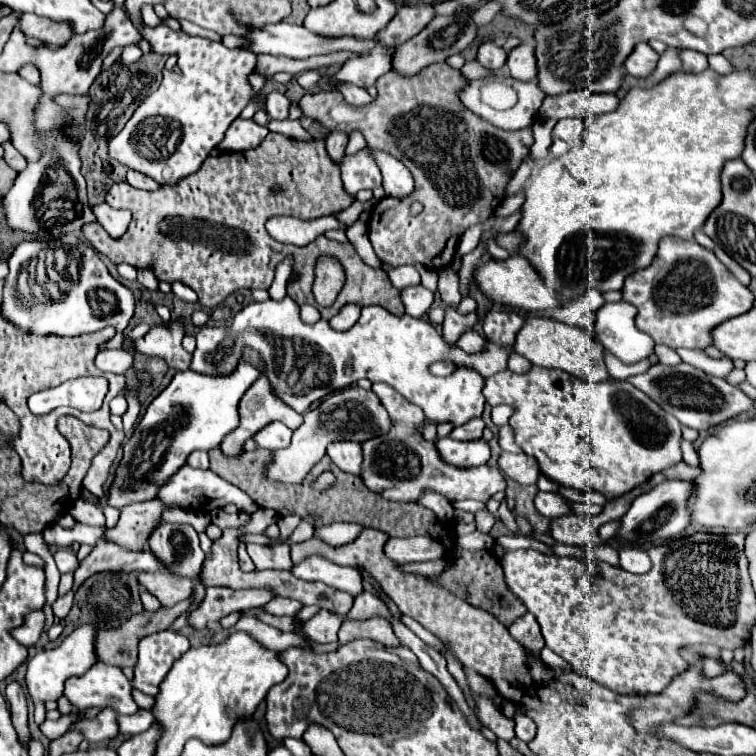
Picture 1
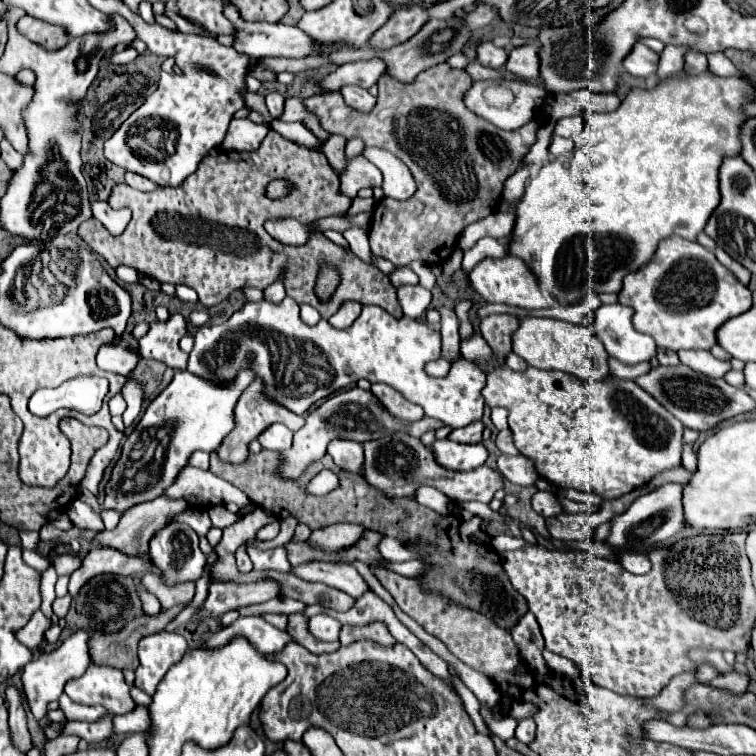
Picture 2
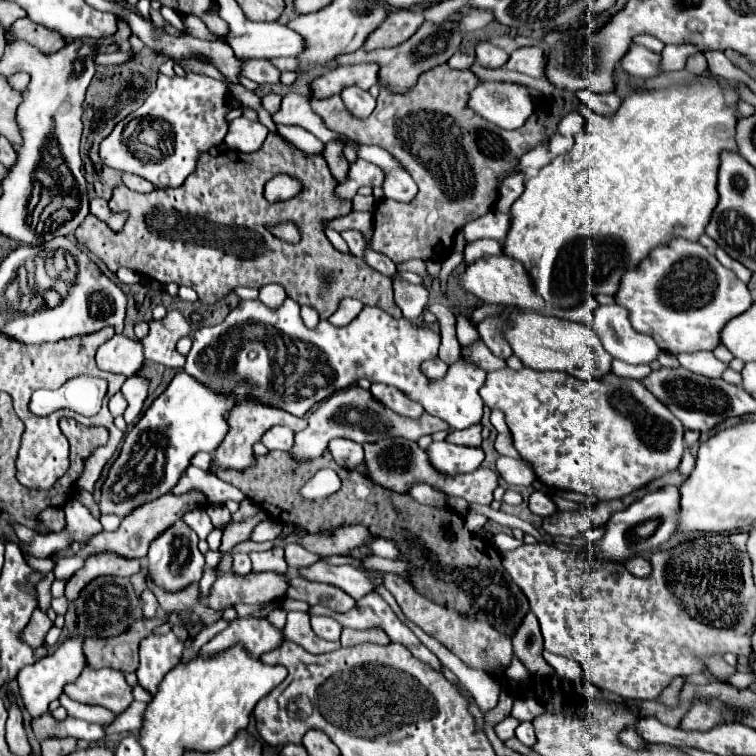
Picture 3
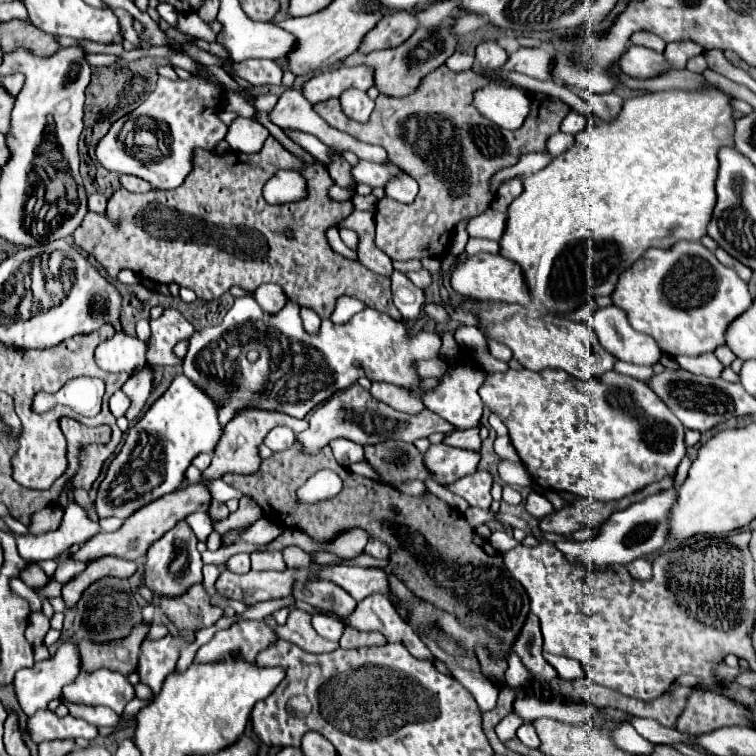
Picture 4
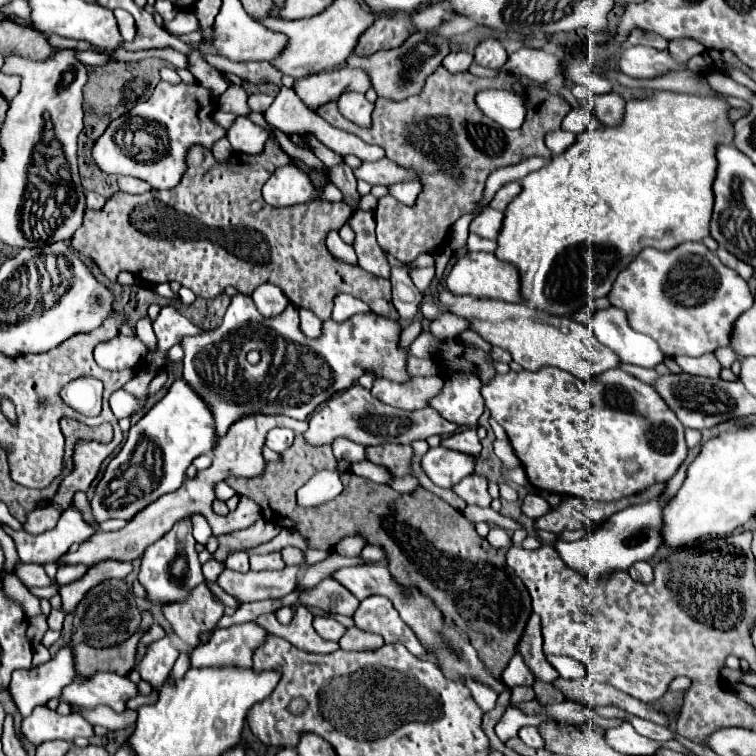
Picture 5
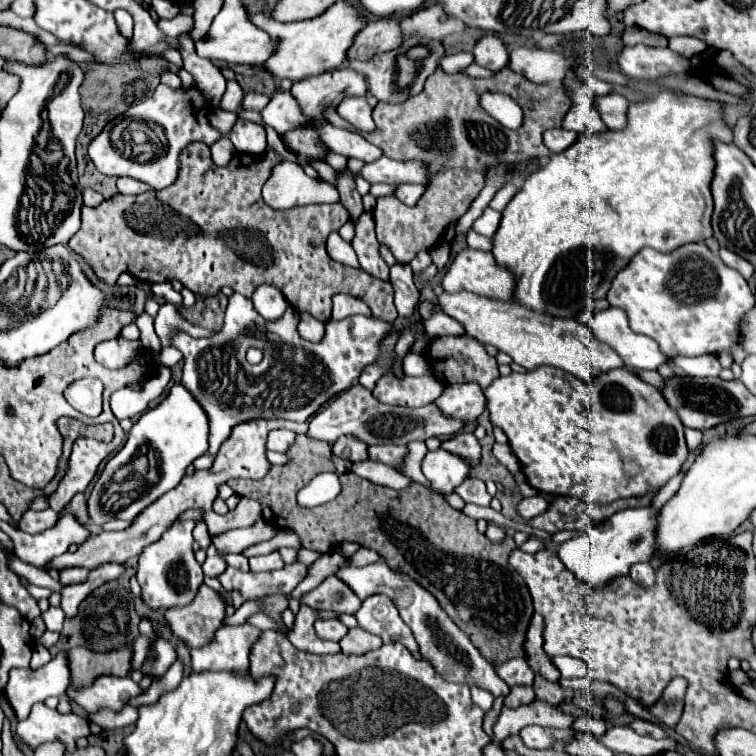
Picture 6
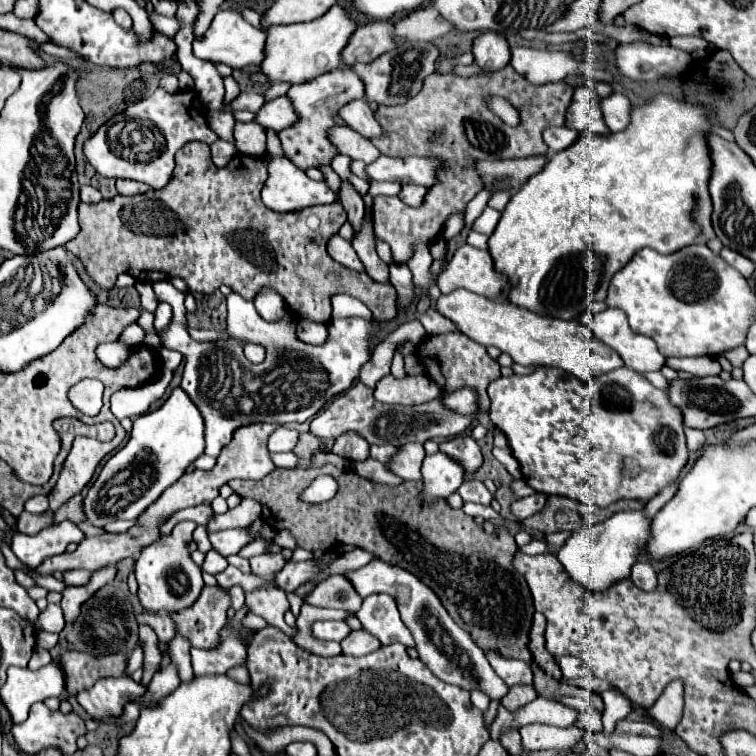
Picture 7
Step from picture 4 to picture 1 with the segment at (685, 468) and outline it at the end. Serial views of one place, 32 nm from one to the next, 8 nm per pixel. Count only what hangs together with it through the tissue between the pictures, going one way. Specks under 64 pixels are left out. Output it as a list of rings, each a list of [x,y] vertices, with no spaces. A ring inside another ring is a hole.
[[[682,440],[681,448],[682,448],[683,460],[688,465],[695,466],[699,464],[699,456],[693,446],[693,443],[686,441],[686,440]]]

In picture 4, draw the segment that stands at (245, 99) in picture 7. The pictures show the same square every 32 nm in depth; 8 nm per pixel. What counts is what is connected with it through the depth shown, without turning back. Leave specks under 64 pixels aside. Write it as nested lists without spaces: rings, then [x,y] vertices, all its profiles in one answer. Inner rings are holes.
[[[272,94],[258,96],[256,102],[254,102],[254,108],[256,108],[256,110],[266,110],[266,112],[270,112],[270,110],[276,106],[276,100],[278,100],[278,96],[272,96]]]

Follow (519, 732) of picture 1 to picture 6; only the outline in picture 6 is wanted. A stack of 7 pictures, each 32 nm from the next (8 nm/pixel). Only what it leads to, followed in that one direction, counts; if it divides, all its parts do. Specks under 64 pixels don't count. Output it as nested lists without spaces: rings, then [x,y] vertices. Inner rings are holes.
[[[526,726],[520,730],[520,738],[528,748],[552,748],[554,742],[566,742],[572,734],[574,734],[572,730],[552,732],[552,728],[542,728],[542,726]]]

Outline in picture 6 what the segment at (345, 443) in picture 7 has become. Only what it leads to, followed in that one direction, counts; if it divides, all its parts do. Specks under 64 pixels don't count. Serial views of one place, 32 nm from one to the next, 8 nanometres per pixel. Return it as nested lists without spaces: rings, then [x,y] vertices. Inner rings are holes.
[[[342,436],[332,444],[332,452],[338,458],[350,460],[350,462],[360,462],[368,458],[368,446],[360,440],[354,440],[350,436]]]

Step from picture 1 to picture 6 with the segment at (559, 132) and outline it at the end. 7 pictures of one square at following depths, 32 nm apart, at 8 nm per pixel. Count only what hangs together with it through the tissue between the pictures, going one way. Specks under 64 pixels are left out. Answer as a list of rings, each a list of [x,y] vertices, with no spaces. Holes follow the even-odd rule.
[[[590,92],[586,94],[576,94],[574,96],[574,106],[568,110],[564,116],[562,128],[572,130],[572,132],[602,132],[606,130],[604,122],[600,120],[596,108],[594,108],[594,96]]]

